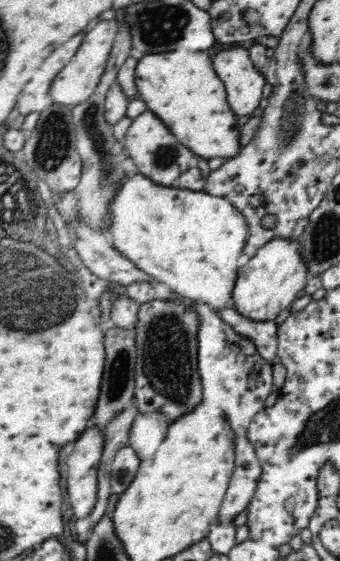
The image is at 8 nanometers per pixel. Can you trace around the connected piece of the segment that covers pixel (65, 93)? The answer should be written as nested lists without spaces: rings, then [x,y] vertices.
[[[114,21],[100,22],[100,24],[96,24],[96,26],[92,26],[88,30],[86,42],[80,46],[78,56],[74,56],[62,68],[62,72],[56,76],[56,80],[52,82],[50,96],[54,98],[56,104],[73,106],[74,104],[80,104],[80,102],[88,100],[94,94],[94,90],[96,90],[96,86],[98,86],[98,82],[100,82],[100,78],[105,72],[106,62],[109,60],[109,56],[106,56],[106,54],[111,53],[118,32],[119,28]]]

